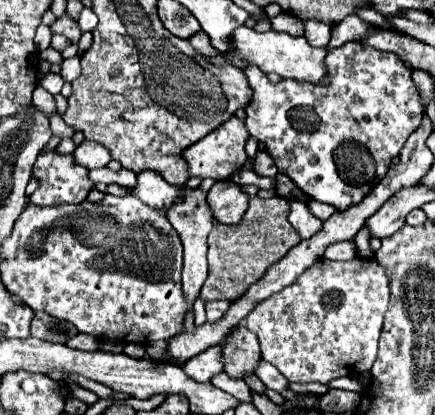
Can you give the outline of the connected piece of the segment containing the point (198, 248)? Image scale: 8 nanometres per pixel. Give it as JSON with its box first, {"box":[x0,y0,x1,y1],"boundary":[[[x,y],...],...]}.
{"box":[166,188,214,332],"boundary":[[[186,188],[184,192],[184,202],[182,204],[176,204],[172,206],[168,212],[166,212],[170,224],[176,228],[176,232],[180,234],[182,238],[182,244],[184,244],[184,270],[182,270],[182,288],[184,288],[184,300],[186,304],[190,306],[188,312],[186,312],[186,318],[184,318],[184,330],[192,332],[192,328],[196,328],[194,324],[194,302],[200,294],[200,288],[208,276],[208,262],[206,262],[206,254],[208,254],[208,234],[214,226],[214,218],[212,218],[212,212],[210,212],[210,206],[206,204],[206,192],[202,190],[190,190]]]}

